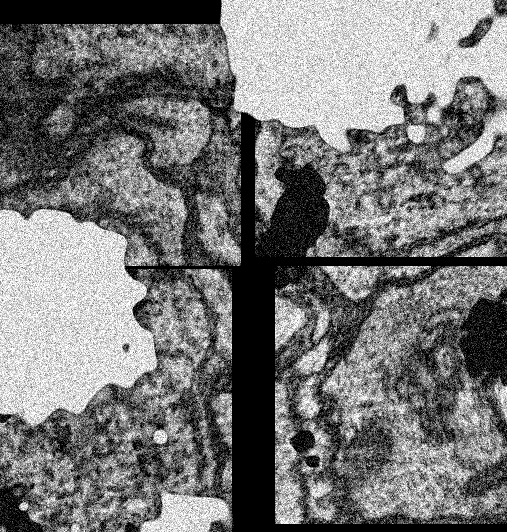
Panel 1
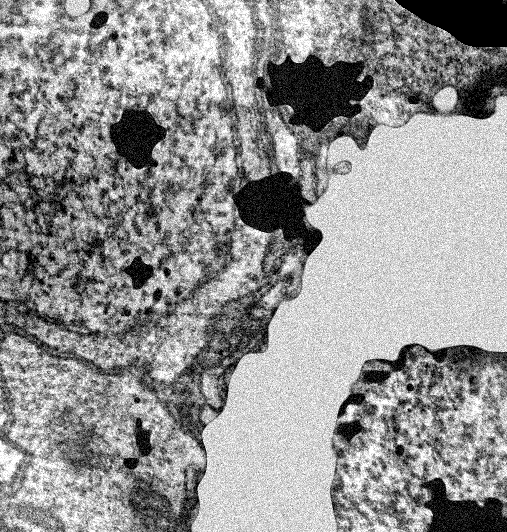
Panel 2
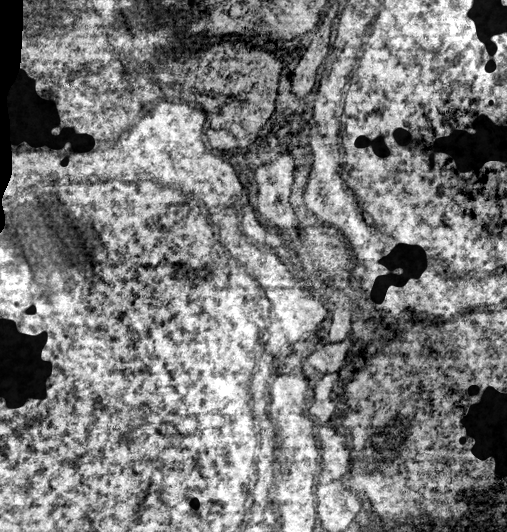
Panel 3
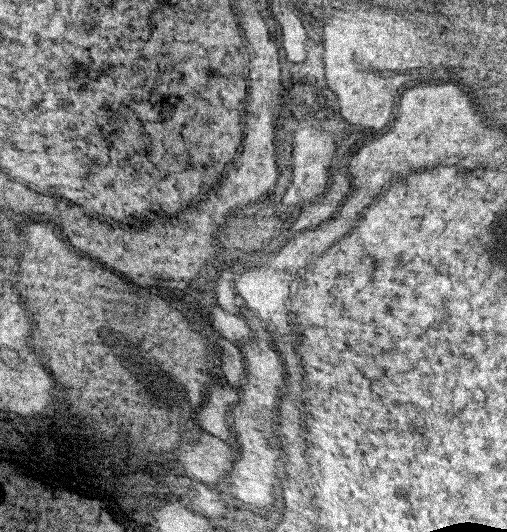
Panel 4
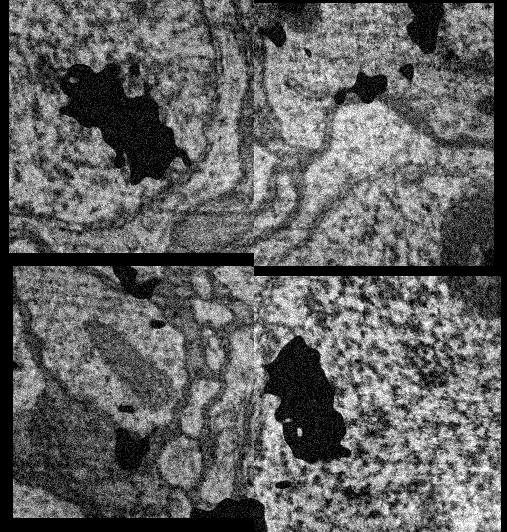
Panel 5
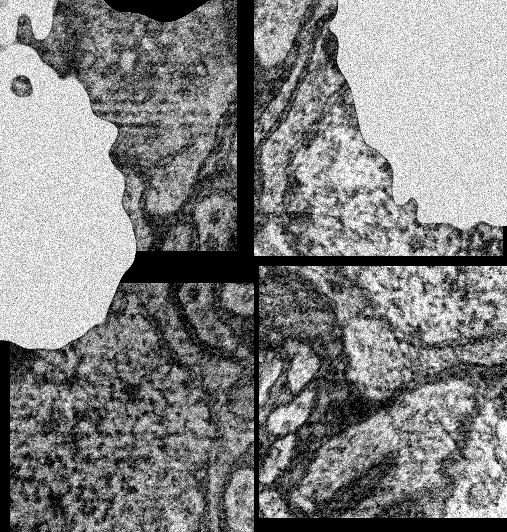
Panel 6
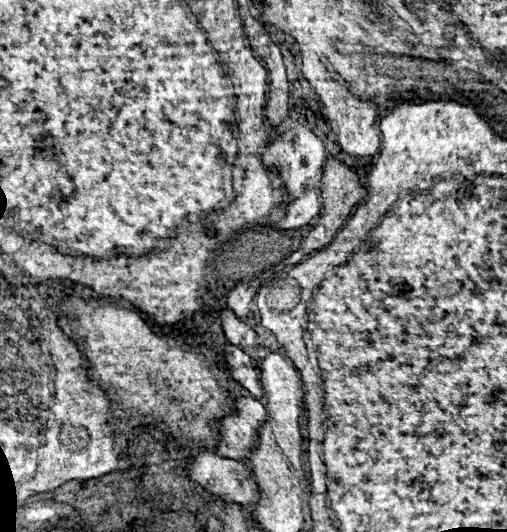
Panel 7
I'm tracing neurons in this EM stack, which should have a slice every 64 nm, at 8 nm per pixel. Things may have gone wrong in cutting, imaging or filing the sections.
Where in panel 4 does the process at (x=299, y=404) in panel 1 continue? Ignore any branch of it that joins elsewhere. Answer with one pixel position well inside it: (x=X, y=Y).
(x=233, y=364)

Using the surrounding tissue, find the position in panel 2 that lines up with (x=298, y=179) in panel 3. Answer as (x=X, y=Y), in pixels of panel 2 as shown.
(x=272, y=259)

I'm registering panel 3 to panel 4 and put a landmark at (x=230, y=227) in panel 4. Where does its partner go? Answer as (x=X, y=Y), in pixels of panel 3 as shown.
(x=346, y=248)

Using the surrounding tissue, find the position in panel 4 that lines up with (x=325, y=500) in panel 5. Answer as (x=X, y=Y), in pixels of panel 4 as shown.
(x=380, y=496)

